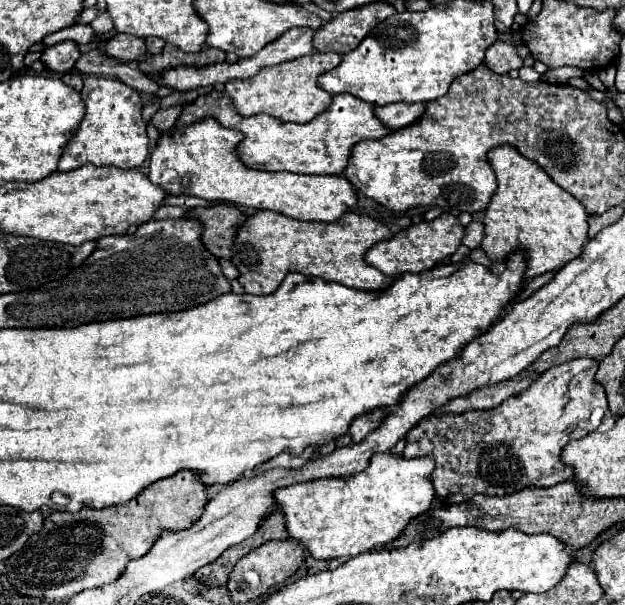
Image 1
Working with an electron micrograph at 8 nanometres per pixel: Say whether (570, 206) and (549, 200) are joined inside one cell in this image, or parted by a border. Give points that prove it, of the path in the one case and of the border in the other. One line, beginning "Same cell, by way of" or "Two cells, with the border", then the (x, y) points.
Same cell, by way of (560, 205)

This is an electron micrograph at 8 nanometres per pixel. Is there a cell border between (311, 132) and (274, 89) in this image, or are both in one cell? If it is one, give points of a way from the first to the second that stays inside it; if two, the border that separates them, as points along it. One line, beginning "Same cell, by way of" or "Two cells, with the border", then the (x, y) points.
Two cells, with the border (246, 117), (265, 113), (281, 119), (281, 122), (306, 124), (315, 119), (320, 113), (324, 113), (332, 104), (333, 97)

